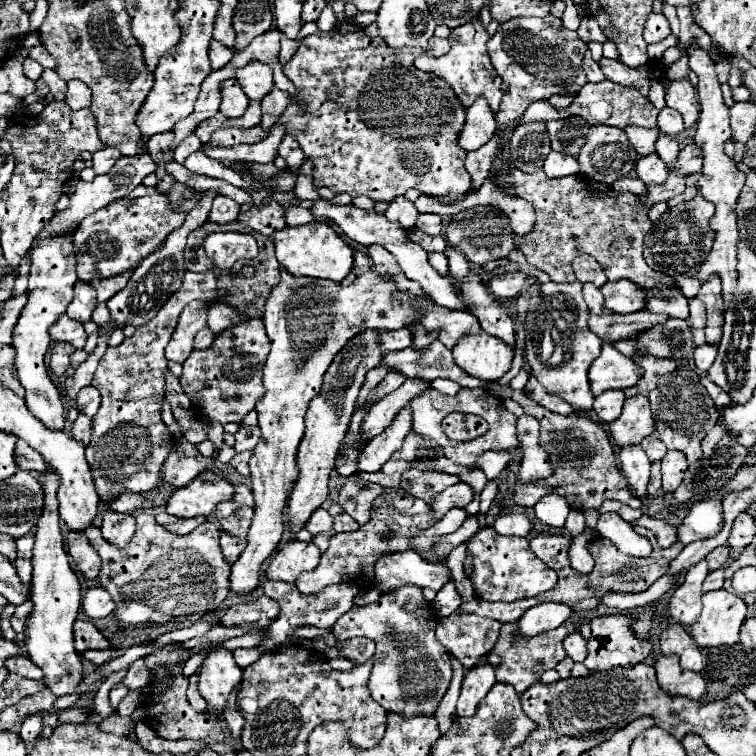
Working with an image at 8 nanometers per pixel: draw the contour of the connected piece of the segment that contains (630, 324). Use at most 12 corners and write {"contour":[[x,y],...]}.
{"contour":[[648,311],[588,317],[600,339],[632,339],[664,323],[668,315]]}

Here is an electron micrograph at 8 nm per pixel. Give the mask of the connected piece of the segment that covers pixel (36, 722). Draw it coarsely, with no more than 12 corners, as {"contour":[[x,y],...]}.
{"contour":[[32,715],[22,723],[24,743],[40,739],[42,717]]}

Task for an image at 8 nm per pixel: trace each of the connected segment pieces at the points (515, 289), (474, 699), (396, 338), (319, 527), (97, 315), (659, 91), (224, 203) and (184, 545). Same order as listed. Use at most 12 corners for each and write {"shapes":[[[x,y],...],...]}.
{"shapes":[[[522,271],[492,275],[496,297],[516,297],[524,289]],[[490,663],[464,675],[458,715],[474,715],[478,703],[496,683]],[[410,329],[384,331],[380,343],[384,351],[412,345]],[[324,507],[316,509],[306,529],[312,535],[332,529],[332,517]],[[104,303],[94,309],[92,321],[102,327],[110,319]],[[660,77],[652,85],[648,99],[656,109],[664,109],[664,87]],[[216,195],[208,219],[228,223],[238,217],[240,205]],[[138,513],[126,547],[98,527],[98,585],[128,625],[196,623],[226,599],[220,529]]]}

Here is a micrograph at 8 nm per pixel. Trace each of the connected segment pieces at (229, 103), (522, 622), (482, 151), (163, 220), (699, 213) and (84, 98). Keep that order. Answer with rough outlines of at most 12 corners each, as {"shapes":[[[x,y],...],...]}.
{"shapes":[[[236,79],[222,85],[220,113],[240,117],[250,99]],[[564,603],[530,607],[516,623],[516,637],[534,637],[570,617]],[[502,135],[466,155],[466,169],[478,189],[498,155]],[[136,187],[74,231],[80,281],[150,255],[184,215]],[[696,195],[648,231],[644,259],[696,275],[714,243],[714,203]],[[68,81],[64,99],[72,109],[90,107],[90,89]]]}

